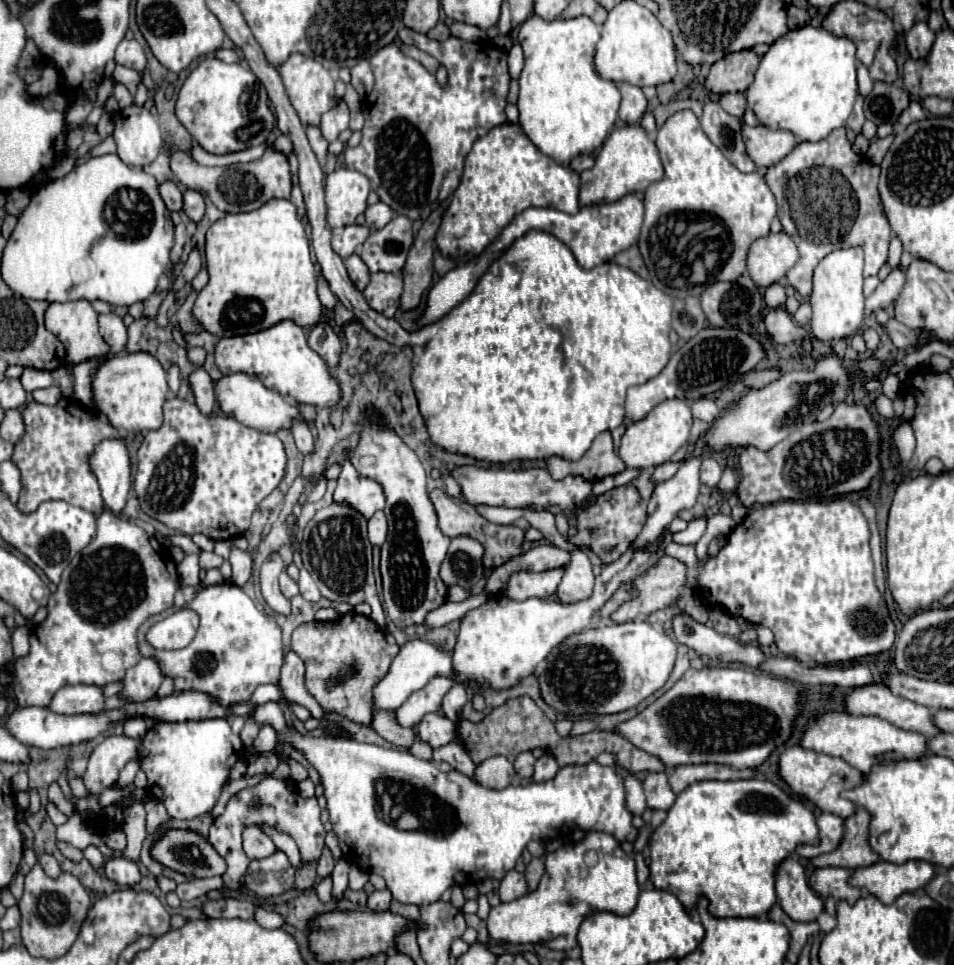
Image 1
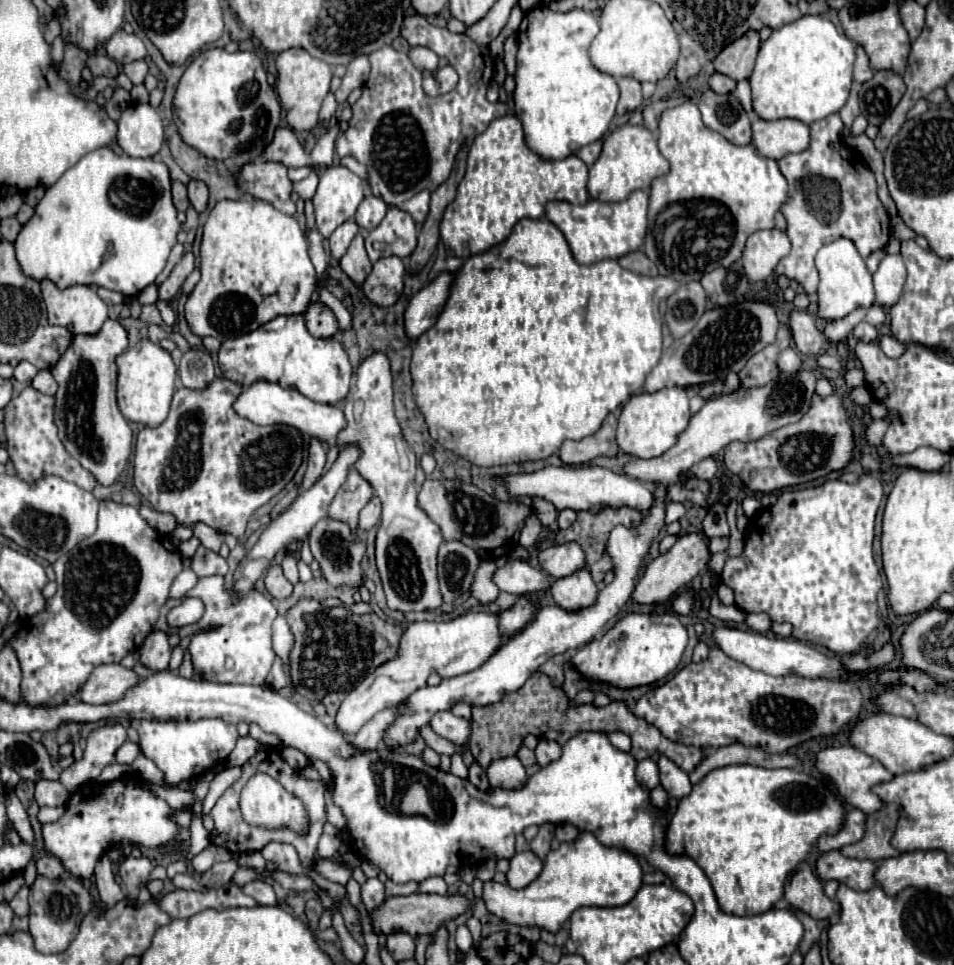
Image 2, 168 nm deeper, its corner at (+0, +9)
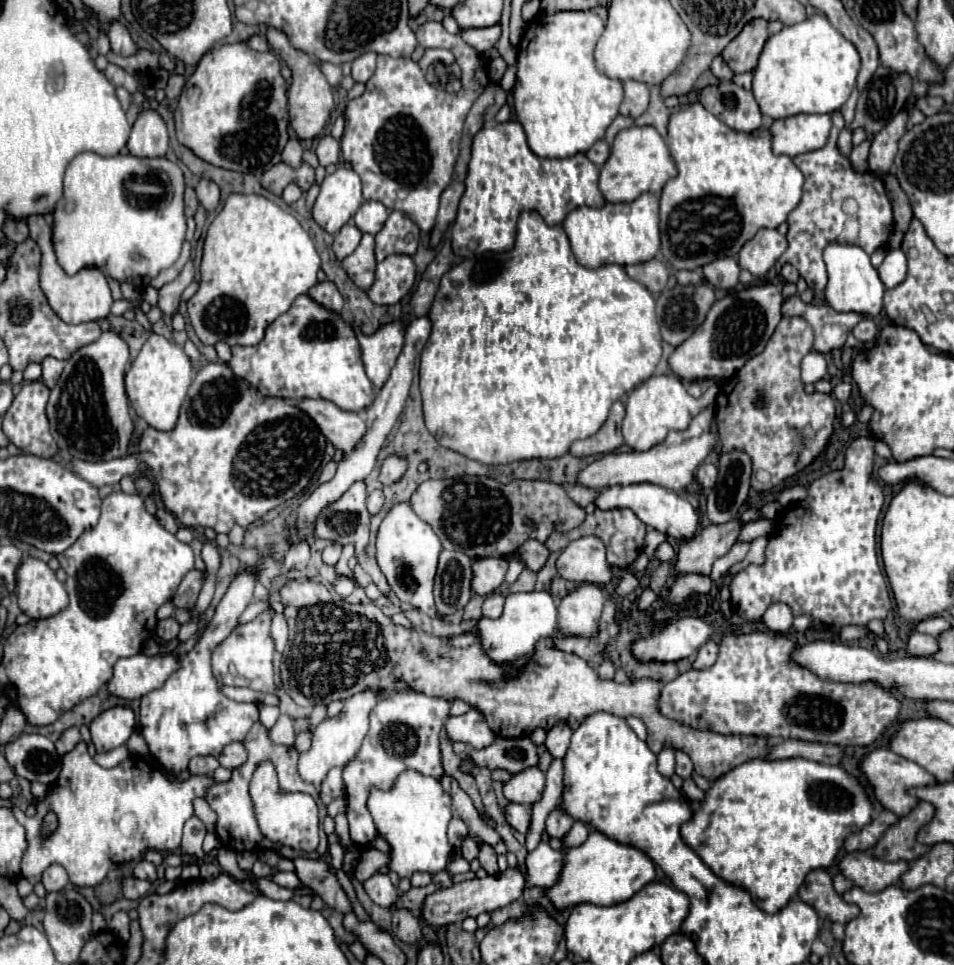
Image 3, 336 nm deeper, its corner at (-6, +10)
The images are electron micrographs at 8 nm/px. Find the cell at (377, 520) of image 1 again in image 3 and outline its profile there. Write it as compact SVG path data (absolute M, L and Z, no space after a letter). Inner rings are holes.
M373 490L367 498L367 510L371 516L379 514L379 510L383 508L383 492L381 490Z

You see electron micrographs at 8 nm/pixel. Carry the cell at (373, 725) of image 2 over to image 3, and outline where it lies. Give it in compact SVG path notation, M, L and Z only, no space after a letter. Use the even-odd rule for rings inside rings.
M337 766L333 770L329 770L329 774L325 776L325 780L321 782L321 800L327 806L331 800L345 796L345 782L343 782L343 768L345 766Z

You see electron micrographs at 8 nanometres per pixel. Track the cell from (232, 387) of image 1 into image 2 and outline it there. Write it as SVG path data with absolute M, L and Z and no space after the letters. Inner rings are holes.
M257 381L253 383L247 391L243 391L237 401L235 401L235 411L257 423L257 425L273 425L273 423L285 423L291 425L295 429L299 429L301 433L315 437L319 441L325 441L331 447L337 447L337 435L341 429L345 429L345 415L341 411L341 407L337 405L323 405L323 403L315 403L313 399L301 395L295 389L283 389L275 383L267 383L267 381Z

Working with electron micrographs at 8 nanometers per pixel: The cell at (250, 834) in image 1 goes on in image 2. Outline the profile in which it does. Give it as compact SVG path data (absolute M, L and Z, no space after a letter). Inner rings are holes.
M269 843L261 849L261 855L275 863L277 869L285 871L285 873L291 873L291 875L301 875L303 873L303 865L297 857L297 851L291 847L291 845L285 845L285 843Z

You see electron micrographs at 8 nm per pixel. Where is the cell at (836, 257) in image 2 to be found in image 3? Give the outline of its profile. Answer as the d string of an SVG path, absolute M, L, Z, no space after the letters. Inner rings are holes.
M833 242L825 248L823 260L827 264L827 274L829 274L829 284L825 288L825 298L827 298L827 302L833 310L861 312L861 314L871 314L871 316L877 316L881 312L885 286L881 282L877 270L871 266L869 256L859 246Z

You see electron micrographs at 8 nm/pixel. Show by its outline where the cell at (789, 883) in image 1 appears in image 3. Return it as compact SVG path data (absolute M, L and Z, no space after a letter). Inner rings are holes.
M811 870L805 878L805 882L801 884L797 896L813 906L819 914L819 918L823 922L849 922L851 918L855 918L855 914L859 914L859 908L853 904L847 904L835 890L833 890L833 882L831 876L823 870Z

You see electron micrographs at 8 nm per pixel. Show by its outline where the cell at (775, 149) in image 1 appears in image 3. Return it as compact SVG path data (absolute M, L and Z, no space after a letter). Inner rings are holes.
M797 114L783 120L773 120L769 126L771 146L775 154L797 156L823 148L831 130L831 118L827 114Z

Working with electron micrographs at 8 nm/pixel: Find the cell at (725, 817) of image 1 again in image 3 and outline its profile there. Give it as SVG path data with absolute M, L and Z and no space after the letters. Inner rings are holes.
M757 758L743 762L711 784L701 808L681 826L681 838L719 878L747 888L761 910L775 914L791 900L807 872L831 866L843 838L859 832L867 822L871 822L871 812L873 804L863 786L839 766L827 766L805 758L773 762ZM713 802L719 802L719 810L711 808Z

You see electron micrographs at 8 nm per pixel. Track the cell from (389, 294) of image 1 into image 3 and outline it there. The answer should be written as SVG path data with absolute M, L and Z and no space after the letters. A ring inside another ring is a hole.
M391 254L377 264L375 282L367 296L375 304L397 304L415 284L415 264L411 256Z

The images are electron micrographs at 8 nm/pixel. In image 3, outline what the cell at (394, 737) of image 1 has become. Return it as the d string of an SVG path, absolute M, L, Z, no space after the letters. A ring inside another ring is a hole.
M497 738L493 744L471 750L469 758L475 766L487 766L493 768L505 768L509 774L517 774L519 770L525 770L527 766L537 766L537 748L531 742L531 738Z

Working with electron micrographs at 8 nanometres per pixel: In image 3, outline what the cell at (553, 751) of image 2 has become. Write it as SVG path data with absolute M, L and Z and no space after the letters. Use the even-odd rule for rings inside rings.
M559 724L559 726L553 726L549 732L547 732L547 740L545 740L545 746L547 746L547 752L553 756L553 758L563 758L567 748L569 748L569 740L571 740L571 730L567 724Z

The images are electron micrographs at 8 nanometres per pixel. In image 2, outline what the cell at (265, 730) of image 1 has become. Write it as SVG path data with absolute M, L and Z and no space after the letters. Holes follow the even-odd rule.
M239 737L235 749L229 753L229 759L225 761L225 767L241 767L245 761L249 761L255 755L259 747L261 747L259 741L251 737Z

